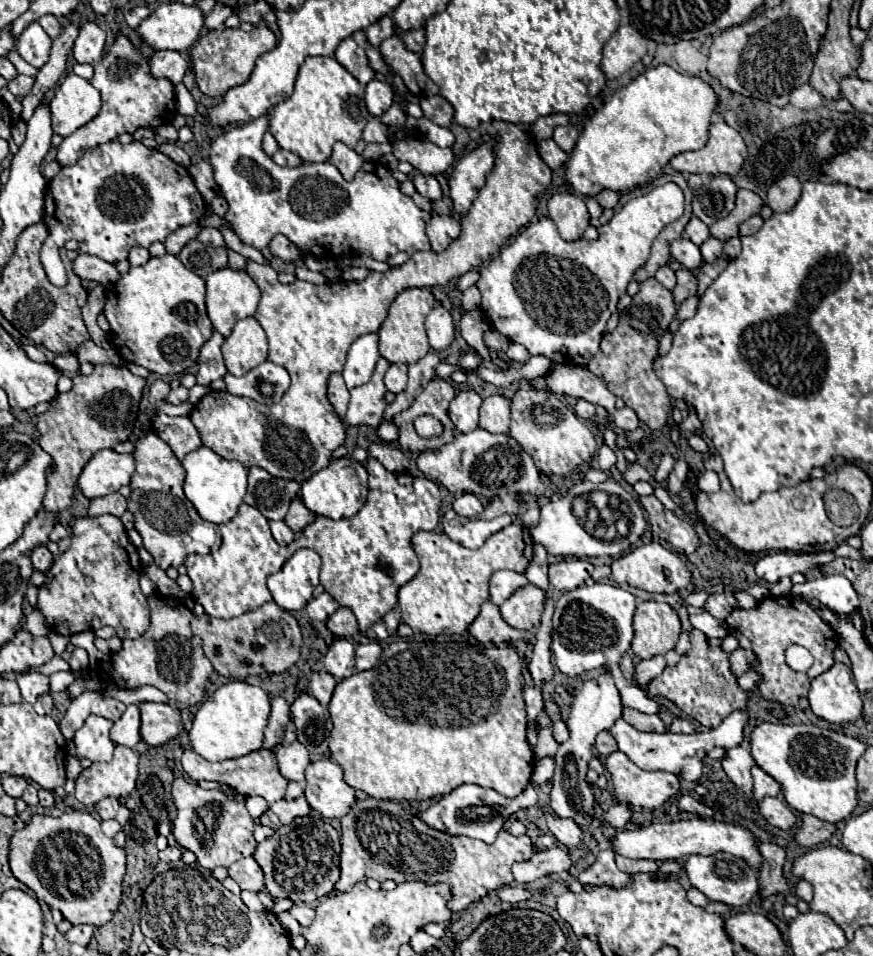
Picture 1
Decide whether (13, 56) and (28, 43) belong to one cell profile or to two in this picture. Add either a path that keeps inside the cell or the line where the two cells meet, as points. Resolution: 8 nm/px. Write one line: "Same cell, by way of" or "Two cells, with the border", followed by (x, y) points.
Two cells, with the border (16, 50), (19, 53), (19, 56), (21, 56), (21, 58), (25, 60), (25, 62), (28, 62), (31, 66), (35, 67), (36, 69), (39, 69)

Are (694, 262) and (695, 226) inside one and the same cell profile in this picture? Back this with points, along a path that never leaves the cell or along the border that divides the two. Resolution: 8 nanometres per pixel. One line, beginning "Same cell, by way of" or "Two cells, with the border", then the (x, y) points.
Two cells, with the border (682, 235), (684, 237), (689, 238), (689, 240), (691, 240), (693, 244), (696, 244), (700, 247)

